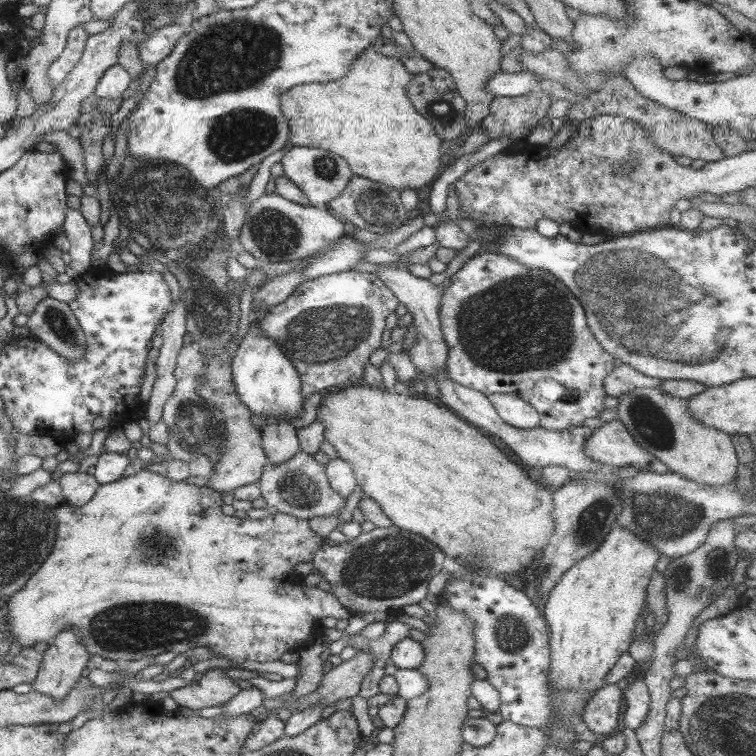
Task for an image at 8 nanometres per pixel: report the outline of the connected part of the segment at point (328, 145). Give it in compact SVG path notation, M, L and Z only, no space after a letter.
M370 47L358 55L344 78L326 84L292 87L282 93L280 98L282 115L290 124L289 141L293 146L330 150L345 158L355 175L384 183L400 192L402 189L419 190L438 175L442 166L443 140L436 134L432 124L418 114L408 98L408 85L412 76L401 59L383 56L374 47Z

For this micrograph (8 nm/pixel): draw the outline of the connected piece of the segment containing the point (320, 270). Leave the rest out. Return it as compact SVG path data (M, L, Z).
M344 234L333 250L312 257L310 263L306 263L306 267L302 269L302 274L304 274L302 278L310 280L326 274L352 270L365 255L362 242Z

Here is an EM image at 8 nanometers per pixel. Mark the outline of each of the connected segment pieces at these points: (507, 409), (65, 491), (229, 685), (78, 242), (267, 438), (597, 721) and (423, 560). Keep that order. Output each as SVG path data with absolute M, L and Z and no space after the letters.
M490 394L487 398L506 424L517 429L533 429L540 426L538 411L516 394Z
M87 473L64 474L59 480L63 501L70 506L84 506L94 497L99 483Z
M222 667L211 668L204 673L198 686L179 690L177 693L172 693L171 697L179 708L184 706L193 710L227 703L241 691L241 688L234 679L225 676L222 669Z
M67 206L63 226L64 233L70 241L68 252L72 257L70 268L76 270L79 275L92 271L91 257L95 243L90 233L91 224L80 213L80 210Z
M277 421L276 424L261 427L261 446L266 454L267 463L283 464L301 450L296 430L297 428L288 421Z
M605 684L596 690L583 708L583 722L593 733L610 736L618 726L622 708L622 690L617 685Z
M393 525L389 528L376 527L372 532L361 533L356 539L347 540L335 546L324 544L316 551L312 562L316 570L321 572L325 581L332 587L331 594L351 613L357 615L372 614L372 612L399 614L402 607L419 604L420 601L430 597L428 584L443 569L444 558L446 558L444 552L428 539Z

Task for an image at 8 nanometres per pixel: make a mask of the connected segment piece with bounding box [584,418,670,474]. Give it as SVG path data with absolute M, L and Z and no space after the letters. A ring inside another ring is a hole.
M618 418L595 429L584 444L586 455L606 468L634 466L640 471L657 474L670 472L664 463L634 441Z

